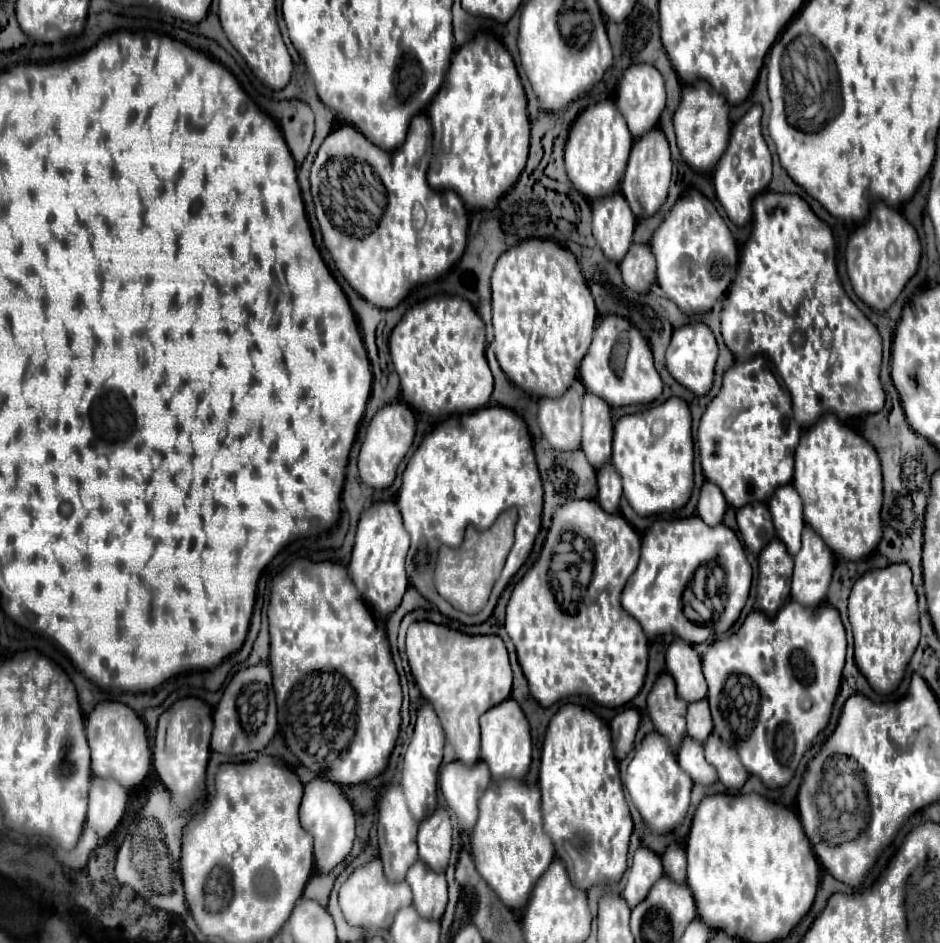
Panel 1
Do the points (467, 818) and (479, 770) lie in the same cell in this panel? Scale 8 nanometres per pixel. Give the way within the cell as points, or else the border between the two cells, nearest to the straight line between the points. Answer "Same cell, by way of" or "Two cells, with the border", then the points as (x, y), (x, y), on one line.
Same cell, by way of (468, 798)

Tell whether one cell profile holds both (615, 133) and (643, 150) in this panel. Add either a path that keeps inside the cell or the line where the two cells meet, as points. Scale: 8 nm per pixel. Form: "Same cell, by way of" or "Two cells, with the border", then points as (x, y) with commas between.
Two cells, with the border (619, 192), (620, 185), (622, 184), (624, 178), (624, 173), (628, 164), (628, 159), (634, 141)

